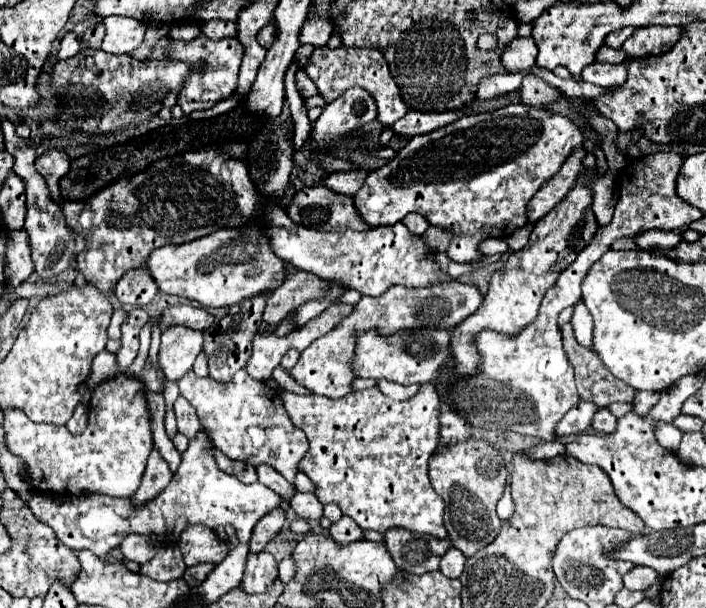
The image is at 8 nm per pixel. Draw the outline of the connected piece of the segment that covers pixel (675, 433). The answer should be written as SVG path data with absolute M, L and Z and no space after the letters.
M659 425L657 429L655 429L657 433L657 441L665 447L665 449L669 449L669 451L677 451L677 445L679 445L679 441L681 441L681 431L675 427L675 425Z

